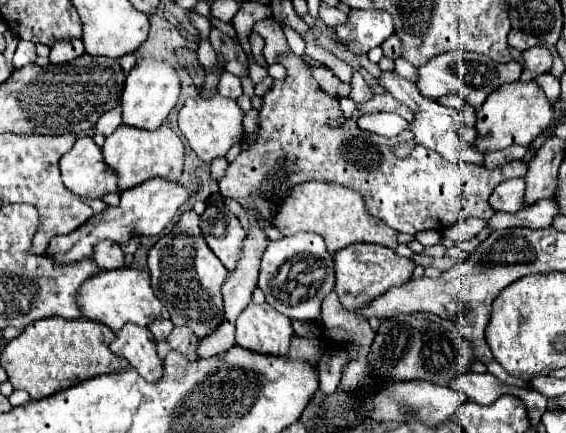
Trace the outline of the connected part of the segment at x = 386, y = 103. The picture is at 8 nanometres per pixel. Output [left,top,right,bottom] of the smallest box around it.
[219,51,507,235]

